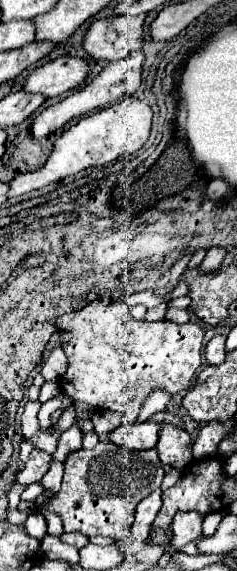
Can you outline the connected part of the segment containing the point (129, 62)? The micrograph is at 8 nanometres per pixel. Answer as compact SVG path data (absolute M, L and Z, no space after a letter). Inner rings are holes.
M135 50L131 52L129 56L121 58L121 60L115 60L115 62L109 62L85 88L79 88L79 90L73 90L69 92L65 98L61 98L57 104L45 108L43 112L39 112L31 124L31 134L35 138L45 138L45 136L51 136L55 134L61 126L65 126L69 120L77 118L77 116L83 116L83 114L89 114L93 110L99 110L107 104L113 104L115 100L119 100L121 96L125 94L133 94L139 84L141 84L141 64L143 64L143 54L141 50Z

